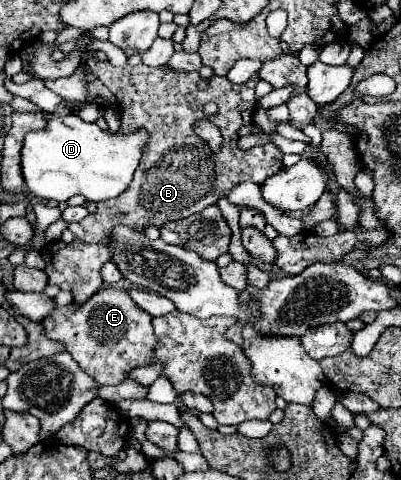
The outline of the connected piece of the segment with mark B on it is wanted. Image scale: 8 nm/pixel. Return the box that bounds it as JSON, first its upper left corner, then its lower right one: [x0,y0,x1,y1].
[40,58,284,304]

